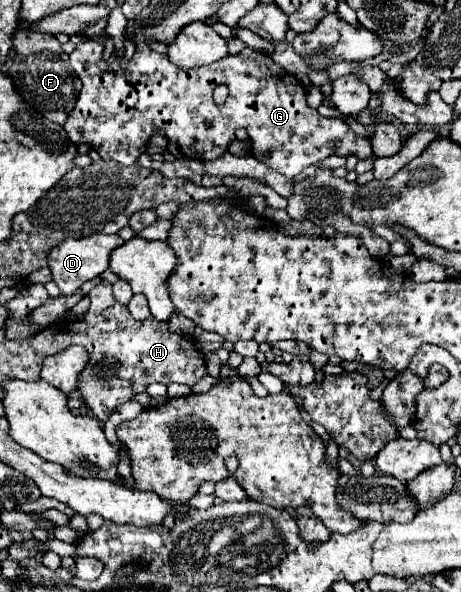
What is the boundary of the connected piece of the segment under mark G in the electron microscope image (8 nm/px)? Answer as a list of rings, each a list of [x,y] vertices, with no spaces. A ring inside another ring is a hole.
[[[84,40],[70,54],[72,68],[82,80],[82,92],[78,96],[74,110],[70,112],[70,116],[64,124],[64,130],[68,132],[70,142],[74,142],[74,144],[84,142],[84,144],[94,146],[94,150],[98,150],[98,154],[104,160],[132,164],[144,152],[148,138],[158,128],[164,130],[164,134],[180,146],[180,150],[186,158],[196,158],[196,160],[218,158],[220,154],[224,154],[228,150],[228,144],[234,140],[234,132],[238,128],[246,128],[248,136],[252,140],[252,154],[256,156],[256,160],[260,160],[266,166],[270,166],[272,170],[284,174],[288,180],[298,176],[304,168],[318,164],[320,160],[324,160],[332,154],[340,154],[340,156],[356,154],[358,158],[366,158],[372,154],[368,138],[356,136],[346,126],[346,122],[340,118],[320,116],[318,110],[314,110],[306,104],[304,88],[298,82],[290,84],[288,76],[284,76],[284,74],[270,74],[268,64],[274,64],[274,60],[268,54],[258,52],[250,46],[244,46],[244,50],[238,54],[226,54],[226,58],[220,58],[218,62],[210,64],[208,68],[182,70],[182,68],[174,66],[166,54],[154,52],[146,42],[136,42],[136,52],[128,60],[126,68],[116,70],[116,72],[100,70],[100,62],[104,58],[104,48],[106,48],[106,44],[100,40]],[[218,84],[224,84],[230,90],[224,106],[216,106],[212,100],[212,90]]]

